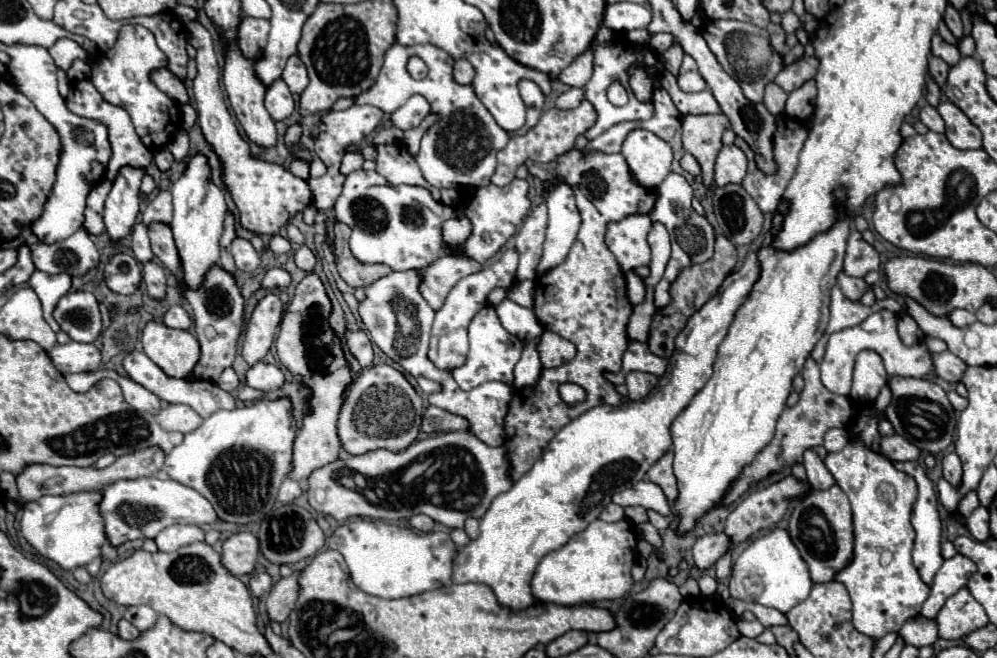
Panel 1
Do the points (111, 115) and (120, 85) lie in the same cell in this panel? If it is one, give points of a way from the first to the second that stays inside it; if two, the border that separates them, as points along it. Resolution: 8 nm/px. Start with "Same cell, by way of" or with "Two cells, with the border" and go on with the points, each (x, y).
Two cells, with the border (89, 79), (98, 89), (98, 92), (106, 99), (106, 102), (122, 107), (130, 115), (132, 124), (136, 129), (136, 134), (138, 134), (142, 141)

